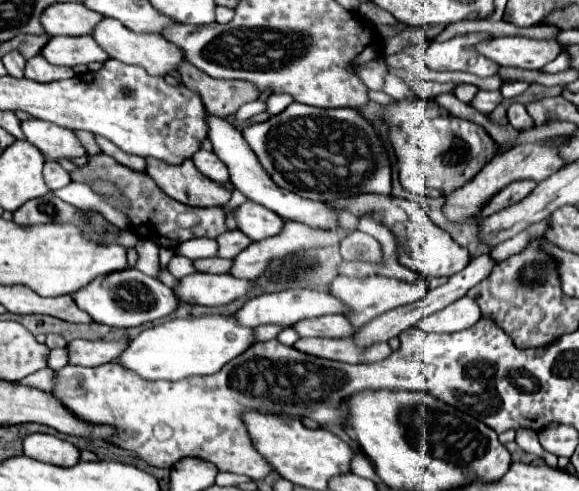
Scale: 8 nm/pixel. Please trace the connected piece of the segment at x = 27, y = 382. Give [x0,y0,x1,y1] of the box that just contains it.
[18,368,52,392]

